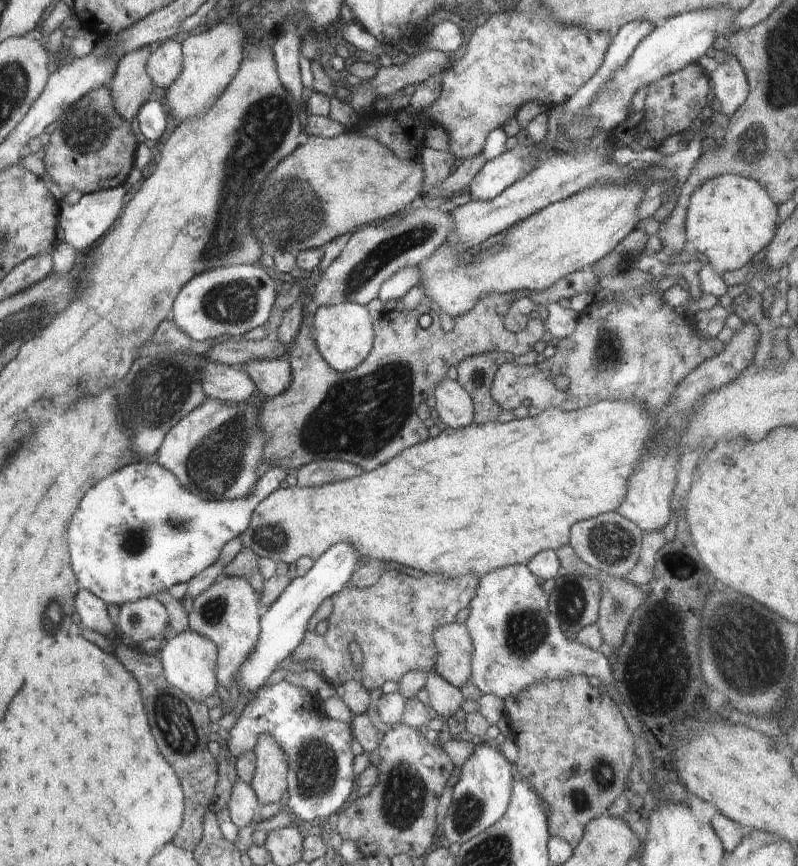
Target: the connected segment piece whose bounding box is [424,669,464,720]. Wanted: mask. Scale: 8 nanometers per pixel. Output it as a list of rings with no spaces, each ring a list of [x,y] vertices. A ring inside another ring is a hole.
[[[435,669],[426,673],[424,688],[428,694],[428,705],[432,706],[443,720],[456,714],[464,704],[464,695],[460,689],[444,680]]]

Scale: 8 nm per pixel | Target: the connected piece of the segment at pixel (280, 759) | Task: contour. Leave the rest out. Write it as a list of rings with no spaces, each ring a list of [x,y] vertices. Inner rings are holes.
[[[260,734],[255,748],[256,766],[250,786],[261,805],[280,802],[287,793],[288,758],[272,734]]]

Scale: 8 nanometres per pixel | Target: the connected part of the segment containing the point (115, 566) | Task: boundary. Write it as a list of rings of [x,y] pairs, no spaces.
[[[133,460],[129,465],[118,470],[118,474],[110,474],[110,478],[106,478],[106,482],[98,482],[98,486],[94,486],[94,490],[90,490],[90,494],[86,494],[86,502],[82,502],[82,510],[78,510],[78,518],[74,518],[74,526],[70,526],[70,554],[74,554],[74,570],[78,570],[78,578],[82,578],[82,588],[88,589],[94,596],[103,600],[105,604],[114,604],[114,606],[122,606],[127,602],[134,602],[141,598],[150,598],[158,592],[168,592],[176,584],[188,582],[191,578],[198,576],[205,568],[212,566],[222,548],[226,546],[233,538],[240,536],[242,532],[248,528],[248,522],[252,518],[252,510],[256,504],[260,504],[263,498],[268,498],[278,487],[282,480],[285,480],[289,472],[280,466],[272,466],[262,478],[257,480],[253,492],[250,492],[246,498],[237,500],[206,500],[200,498],[198,494],[192,494],[188,490],[182,488],[182,484],[176,480],[176,476],[158,466],[156,462],[147,463]]]

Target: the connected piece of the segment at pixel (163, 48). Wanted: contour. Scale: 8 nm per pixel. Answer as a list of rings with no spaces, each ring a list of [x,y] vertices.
[[[174,40],[162,43],[151,52],[148,71],[161,92],[166,92],[168,86],[180,76],[182,62],[181,44]]]

